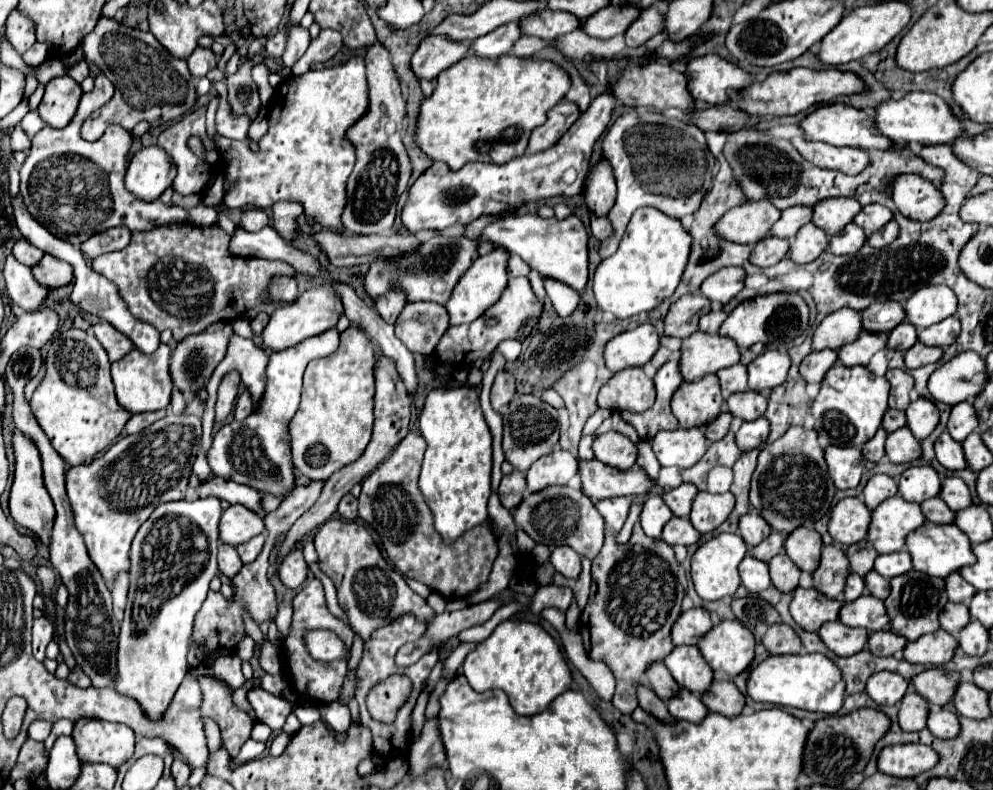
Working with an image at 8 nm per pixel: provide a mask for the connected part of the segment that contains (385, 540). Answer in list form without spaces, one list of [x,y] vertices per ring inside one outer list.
[[[408,433],[392,455],[362,481],[358,515],[376,529],[386,555],[402,575],[424,583],[432,591],[444,595],[448,601],[468,599],[482,583],[488,581],[492,563],[498,555],[498,539],[494,531],[490,531],[490,525],[482,523],[464,533],[454,545],[444,545],[440,541],[440,535],[432,525],[432,513],[428,513],[428,505],[418,491],[418,475],[424,451],[424,437]]]

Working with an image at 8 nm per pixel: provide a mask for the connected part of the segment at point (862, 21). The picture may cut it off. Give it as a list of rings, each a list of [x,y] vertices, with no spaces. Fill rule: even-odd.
[[[886,1],[886,3],[876,3],[876,5],[866,5],[858,7],[822,39],[816,57],[826,63],[826,65],[842,65],[848,61],[862,59],[870,53],[880,51],[886,43],[890,43],[910,21],[910,7],[902,1]]]

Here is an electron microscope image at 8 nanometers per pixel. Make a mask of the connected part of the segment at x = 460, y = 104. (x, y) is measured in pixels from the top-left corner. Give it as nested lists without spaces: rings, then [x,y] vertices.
[[[466,55],[440,73],[434,81],[434,93],[420,103],[414,141],[428,157],[452,169],[460,169],[470,161],[502,165],[512,157],[524,155],[532,129],[546,123],[548,111],[568,89],[570,79],[566,71],[552,61],[532,61],[510,55],[478,59]]]

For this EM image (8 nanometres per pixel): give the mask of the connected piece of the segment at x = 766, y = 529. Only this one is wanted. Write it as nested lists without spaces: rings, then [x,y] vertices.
[[[746,513],[738,521],[738,531],[748,545],[758,545],[770,535],[770,525],[756,513]]]

